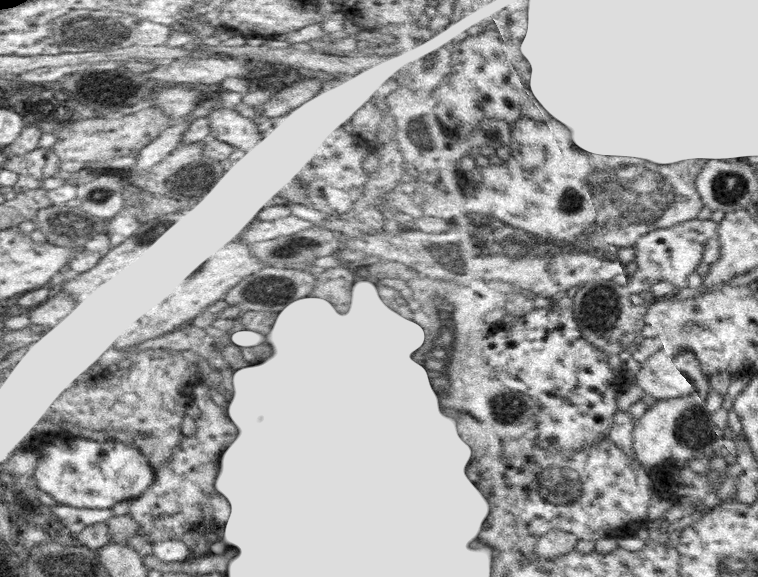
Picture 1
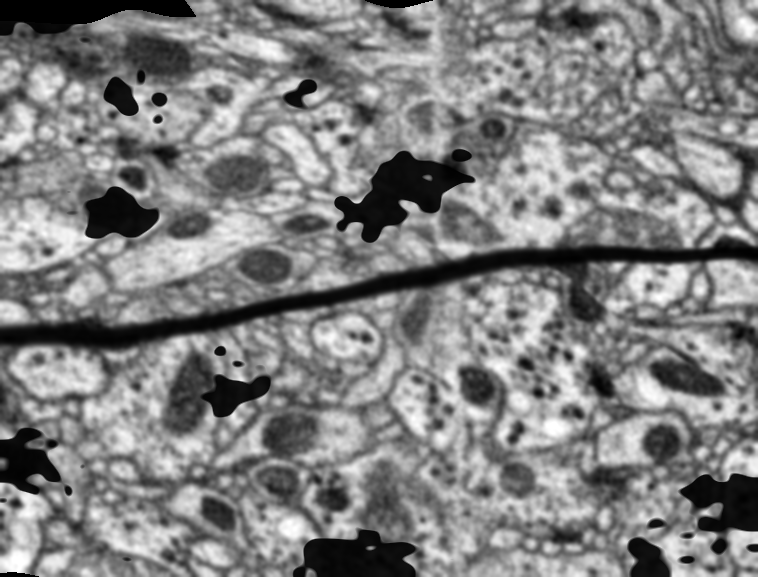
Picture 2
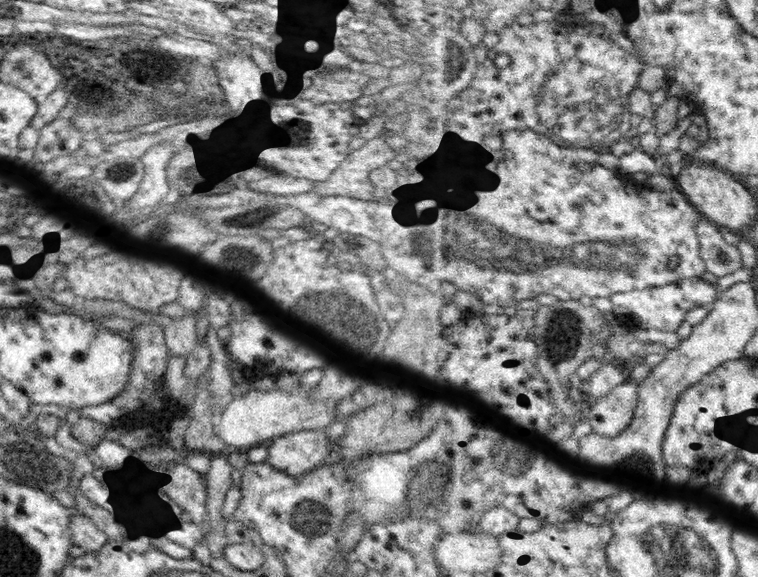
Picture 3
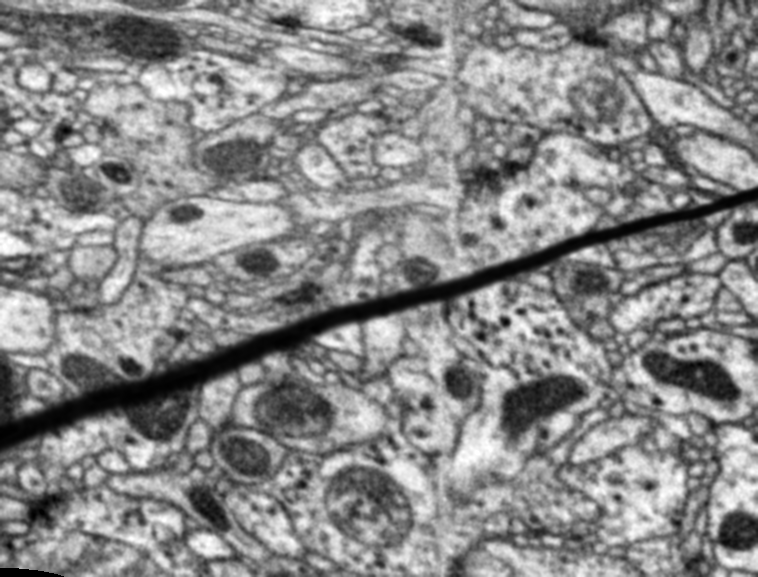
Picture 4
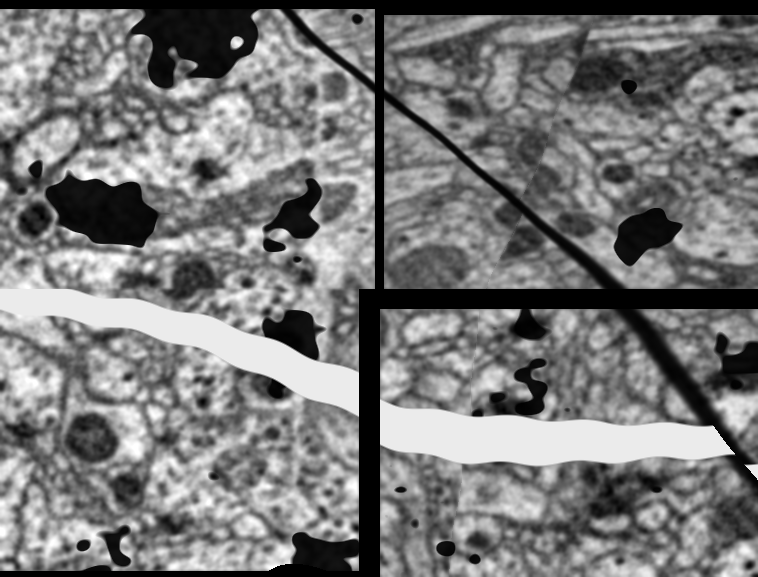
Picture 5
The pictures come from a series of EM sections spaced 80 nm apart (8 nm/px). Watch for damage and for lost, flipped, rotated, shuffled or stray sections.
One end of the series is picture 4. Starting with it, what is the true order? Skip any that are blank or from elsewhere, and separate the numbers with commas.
4, 2, 1, 5, 3

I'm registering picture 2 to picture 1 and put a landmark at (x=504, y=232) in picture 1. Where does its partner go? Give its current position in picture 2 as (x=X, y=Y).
(x=477, y=222)

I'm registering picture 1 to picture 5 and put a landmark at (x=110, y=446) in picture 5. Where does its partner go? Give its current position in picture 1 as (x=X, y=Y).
(x=680, y=439)

